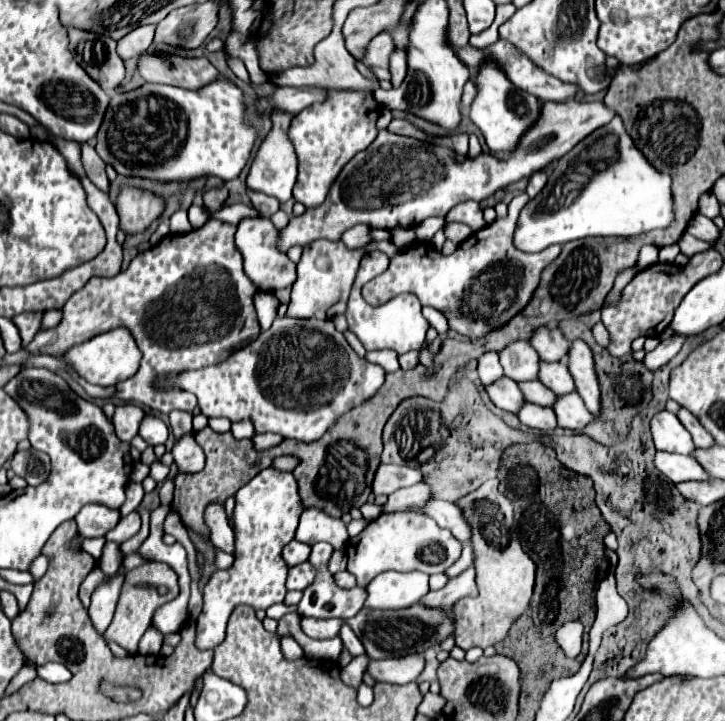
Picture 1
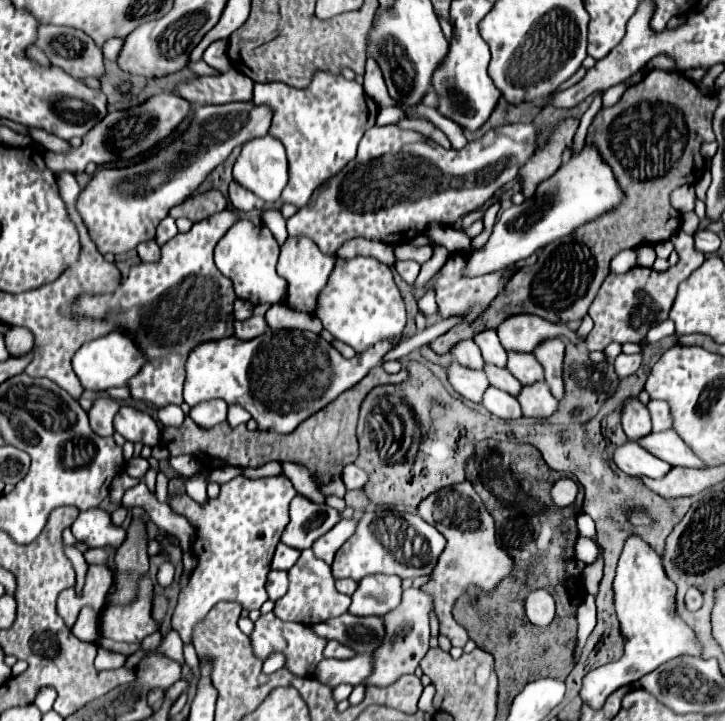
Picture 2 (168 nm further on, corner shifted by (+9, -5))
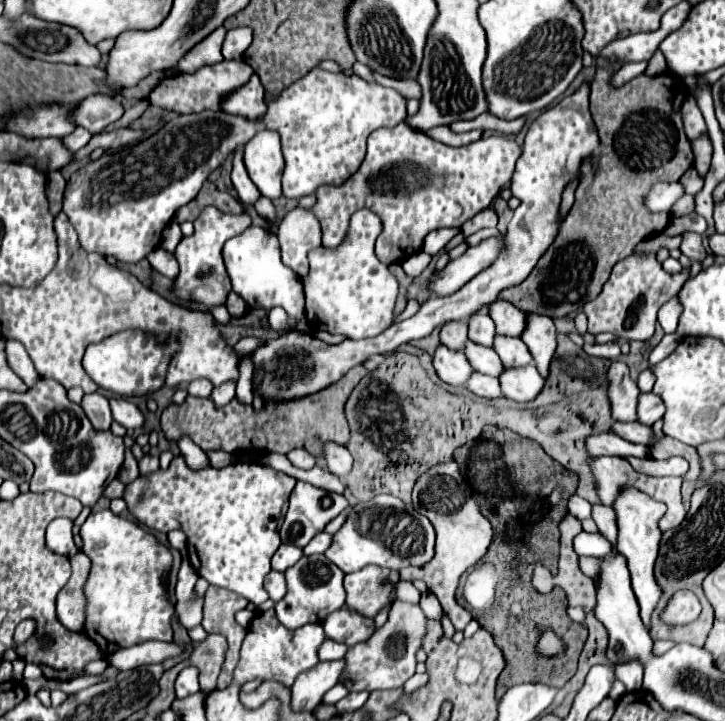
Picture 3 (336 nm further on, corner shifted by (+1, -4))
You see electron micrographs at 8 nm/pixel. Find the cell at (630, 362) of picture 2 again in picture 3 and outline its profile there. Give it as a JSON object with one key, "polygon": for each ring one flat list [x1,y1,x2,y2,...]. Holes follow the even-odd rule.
{"polygon":[[614,361,608,367,608,401,612,409,612,419,616,421,636,421,638,387,632,387,628,367,622,361]]}

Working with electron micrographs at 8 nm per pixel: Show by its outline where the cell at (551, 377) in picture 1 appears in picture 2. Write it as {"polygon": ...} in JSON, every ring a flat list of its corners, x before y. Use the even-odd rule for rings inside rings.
{"polygon":[[508,352,508,370,524,386,532,386,534,382,542,382,544,380,542,364,532,354,510,354]]}

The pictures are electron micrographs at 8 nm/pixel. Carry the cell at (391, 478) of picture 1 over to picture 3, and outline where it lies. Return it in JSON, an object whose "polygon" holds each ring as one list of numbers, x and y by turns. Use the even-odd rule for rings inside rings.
{"polygon":[[326,441,322,445,322,459,326,463,326,469,336,473,338,477,346,475,350,471,350,463,352,463,352,455,348,453,348,449,344,445,338,445,334,441]]}

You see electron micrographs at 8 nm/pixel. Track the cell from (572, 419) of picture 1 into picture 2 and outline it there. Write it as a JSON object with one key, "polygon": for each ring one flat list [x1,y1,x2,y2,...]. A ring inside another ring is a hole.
{"polygon":[[538,382,534,386,524,386,522,394,518,396,524,416,528,418,548,418,558,410,558,400,552,396,546,382]]}

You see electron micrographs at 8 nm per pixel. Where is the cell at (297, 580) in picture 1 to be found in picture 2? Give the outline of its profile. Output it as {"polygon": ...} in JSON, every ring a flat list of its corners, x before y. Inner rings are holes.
{"polygon":[[270,572,268,574,268,584,266,584,266,590,268,590,268,596,270,600,280,600,286,590,288,590,288,572]]}

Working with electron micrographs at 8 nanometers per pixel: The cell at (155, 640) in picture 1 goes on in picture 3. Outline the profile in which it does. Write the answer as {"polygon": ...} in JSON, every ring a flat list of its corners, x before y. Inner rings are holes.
{"polygon":[[106,511,90,513,84,525,80,527,80,537,82,537,82,553,90,557,90,575,84,583,84,597,86,597,86,621,84,621,84,631,90,639,96,641,104,639,108,645,104,647,104,657,114,653,116,649,122,647,132,647,150,639,156,641,172,641,172,625,170,619,174,615,174,607,166,599,166,583,164,577,168,577,170,567,172,567,172,555,168,547,156,541,156,537,142,527,138,527,134,521,128,521,120,515]]}

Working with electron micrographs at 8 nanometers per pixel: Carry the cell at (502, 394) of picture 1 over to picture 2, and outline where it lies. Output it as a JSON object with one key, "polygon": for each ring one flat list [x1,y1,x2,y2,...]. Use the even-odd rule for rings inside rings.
{"polygon":[[458,362,448,366,448,378,460,396,464,396,472,402,478,402,478,404,482,402,484,392,490,388,490,382,482,370,464,368]]}

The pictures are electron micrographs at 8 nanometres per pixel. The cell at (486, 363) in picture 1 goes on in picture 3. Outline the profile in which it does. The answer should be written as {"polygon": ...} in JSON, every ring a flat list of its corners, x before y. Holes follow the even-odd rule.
{"polygon":[[450,321,440,329,440,341,446,343,452,349,462,349,462,345,468,341,466,335,466,321]]}

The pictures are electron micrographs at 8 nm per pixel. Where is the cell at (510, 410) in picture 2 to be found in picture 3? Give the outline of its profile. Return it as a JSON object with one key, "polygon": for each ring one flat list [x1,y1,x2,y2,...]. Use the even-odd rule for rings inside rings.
{"polygon":[[472,371,472,375,466,381,466,387,480,397,488,397,488,399,502,397,502,391,498,391,498,379,490,375,482,375,478,371]]}

